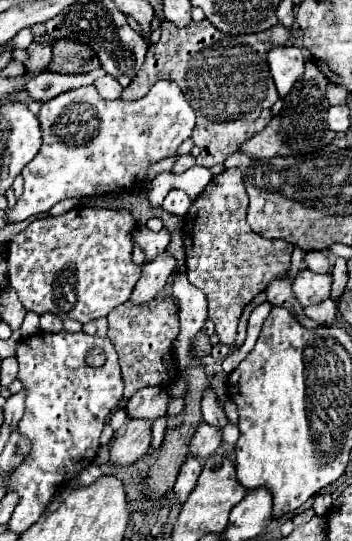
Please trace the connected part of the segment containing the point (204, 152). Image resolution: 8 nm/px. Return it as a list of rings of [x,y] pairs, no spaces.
[[[161,20],[161,30],[163,30],[163,34],[161,34],[159,42],[149,46],[145,64],[141,66],[137,76],[131,80],[129,88],[123,90],[121,98],[123,100],[143,98],[157,80],[177,82],[183,88],[189,104],[197,112],[197,126],[191,136],[195,146],[199,146],[199,150],[201,150],[201,154],[197,156],[197,164],[207,166],[207,168],[211,168],[215,164],[223,164],[225,158],[231,156],[233,152],[237,152],[245,140],[249,140],[253,134],[263,130],[265,124],[269,124],[271,106],[279,100],[279,94],[277,94],[277,88],[275,88],[273,78],[267,68],[267,50],[275,44],[287,44],[287,40],[291,36],[291,28],[277,24],[277,26],[269,28],[269,32],[259,32],[259,34],[251,34],[251,36],[245,36],[245,34],[233,36],[233,34],[223,34],[223,32],[215,30],[209,24],[209,20],[191,22],[185,28],[177,28],[169,20]]]

